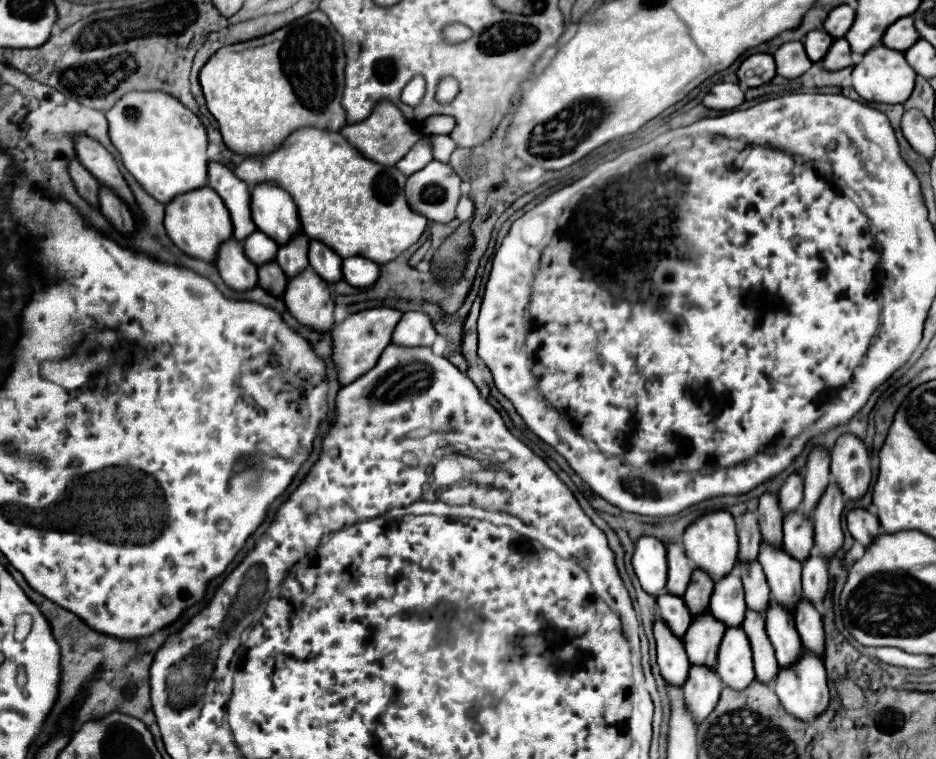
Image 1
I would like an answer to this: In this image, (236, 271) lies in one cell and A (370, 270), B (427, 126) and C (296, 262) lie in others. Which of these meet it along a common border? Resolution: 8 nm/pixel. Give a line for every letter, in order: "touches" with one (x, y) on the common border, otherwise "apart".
A: apart
B: apart
C: apart

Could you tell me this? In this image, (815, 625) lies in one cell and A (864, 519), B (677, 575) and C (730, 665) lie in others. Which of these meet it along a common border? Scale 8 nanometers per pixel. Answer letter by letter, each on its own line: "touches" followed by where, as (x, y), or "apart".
A: apart
B: apart
C: apart

